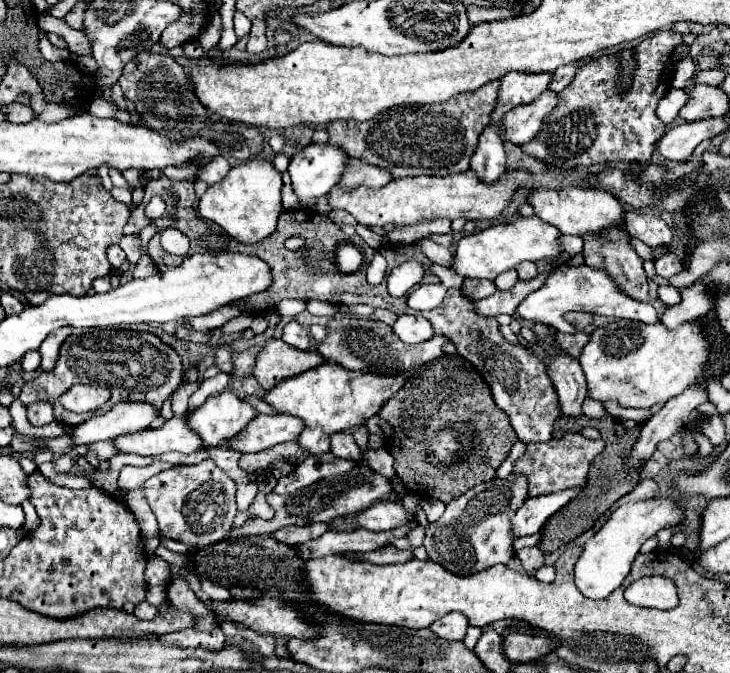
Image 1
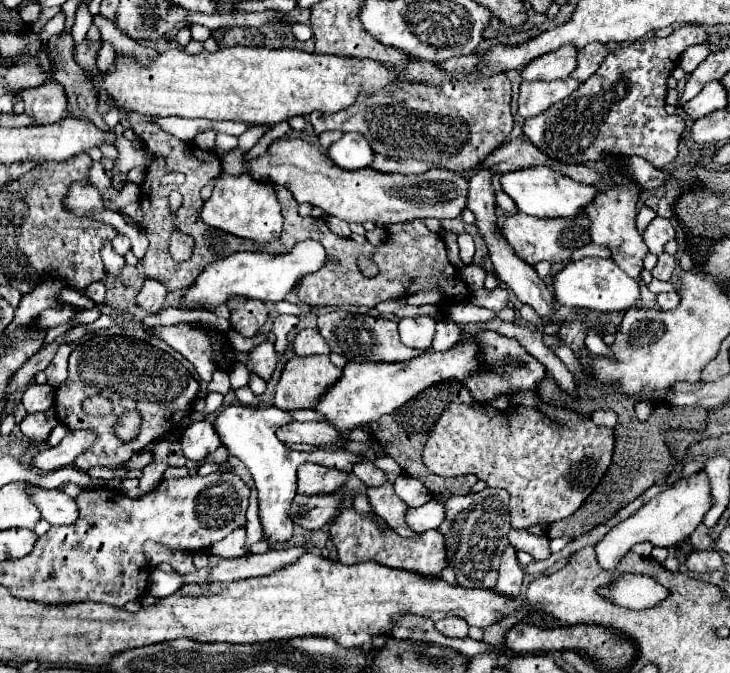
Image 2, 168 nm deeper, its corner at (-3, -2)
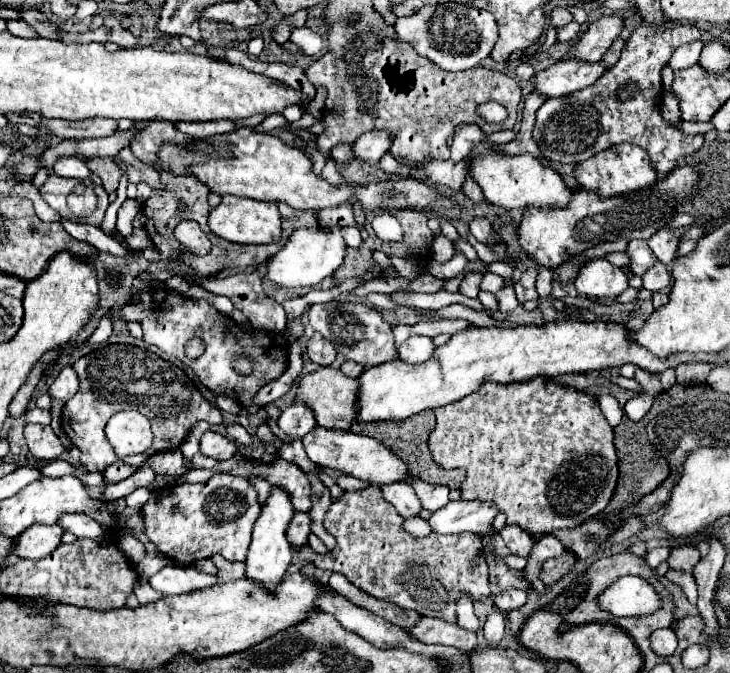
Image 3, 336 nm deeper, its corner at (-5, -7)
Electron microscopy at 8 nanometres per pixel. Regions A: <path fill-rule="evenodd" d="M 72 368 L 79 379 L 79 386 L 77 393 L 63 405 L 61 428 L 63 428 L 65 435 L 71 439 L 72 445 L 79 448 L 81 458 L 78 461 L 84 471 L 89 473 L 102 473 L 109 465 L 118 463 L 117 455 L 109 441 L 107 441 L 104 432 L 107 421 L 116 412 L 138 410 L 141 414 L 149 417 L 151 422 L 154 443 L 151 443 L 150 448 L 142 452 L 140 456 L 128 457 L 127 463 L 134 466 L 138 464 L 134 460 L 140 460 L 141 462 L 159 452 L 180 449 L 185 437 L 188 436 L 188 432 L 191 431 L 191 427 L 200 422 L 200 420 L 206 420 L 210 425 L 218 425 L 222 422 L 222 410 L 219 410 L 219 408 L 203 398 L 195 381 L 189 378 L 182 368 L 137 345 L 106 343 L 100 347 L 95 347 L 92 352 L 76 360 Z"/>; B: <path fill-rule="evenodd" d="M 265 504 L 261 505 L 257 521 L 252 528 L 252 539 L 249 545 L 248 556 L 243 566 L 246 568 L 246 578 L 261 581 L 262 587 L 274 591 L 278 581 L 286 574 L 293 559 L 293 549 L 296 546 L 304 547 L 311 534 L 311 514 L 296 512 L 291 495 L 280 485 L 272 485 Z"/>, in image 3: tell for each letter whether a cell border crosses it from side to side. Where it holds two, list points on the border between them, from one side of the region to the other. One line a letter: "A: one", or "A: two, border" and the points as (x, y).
A: one
B: two, border (296, 512), (292, 516), (287, 529), (287, 539), (294, 546)

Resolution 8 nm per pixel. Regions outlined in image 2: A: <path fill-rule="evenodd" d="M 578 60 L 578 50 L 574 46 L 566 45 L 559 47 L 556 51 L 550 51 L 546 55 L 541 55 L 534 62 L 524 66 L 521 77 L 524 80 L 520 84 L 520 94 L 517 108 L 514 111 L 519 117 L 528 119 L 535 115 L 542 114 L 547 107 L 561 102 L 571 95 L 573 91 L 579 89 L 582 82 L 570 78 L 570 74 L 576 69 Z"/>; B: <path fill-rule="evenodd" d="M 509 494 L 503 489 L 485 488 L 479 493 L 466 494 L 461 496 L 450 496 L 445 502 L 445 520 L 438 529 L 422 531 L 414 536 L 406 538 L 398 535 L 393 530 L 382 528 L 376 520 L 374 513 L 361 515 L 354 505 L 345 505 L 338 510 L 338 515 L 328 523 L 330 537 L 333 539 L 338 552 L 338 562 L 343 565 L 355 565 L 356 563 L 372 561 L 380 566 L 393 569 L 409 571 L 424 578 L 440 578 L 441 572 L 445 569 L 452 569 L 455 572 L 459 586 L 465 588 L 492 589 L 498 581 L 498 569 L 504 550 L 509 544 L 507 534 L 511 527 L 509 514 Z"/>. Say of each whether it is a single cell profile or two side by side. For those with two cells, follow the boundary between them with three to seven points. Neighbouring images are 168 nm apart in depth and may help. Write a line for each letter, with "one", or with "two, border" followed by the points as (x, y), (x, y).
A: two, border (569, 76), (550, 80), (526, 80), (524, 82)
B: two, border (437, 530), (444, 538), (445, 556), (449, 567)

